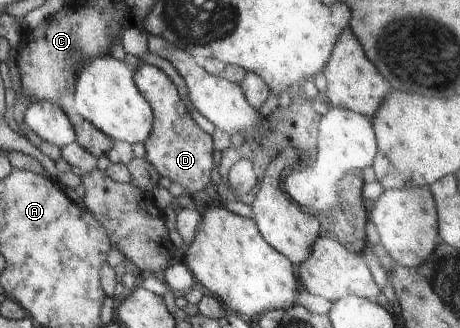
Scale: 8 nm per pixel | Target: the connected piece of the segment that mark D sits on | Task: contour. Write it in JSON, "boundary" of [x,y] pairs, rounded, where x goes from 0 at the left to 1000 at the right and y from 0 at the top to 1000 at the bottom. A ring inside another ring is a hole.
{"boundary":[[[311,195],[296,207],[291,244],[298,271],[322,308],[333,335],[333,402],[313,433],[315,485],[343,521],[348,537],[361,537],[372,555],[400,567],[409,588],[448,591],[461,582],[459,527],[465,512],[461,470],[467,439],[463,418],[441,399],[387,290],[374,244],[343,204]]]}

